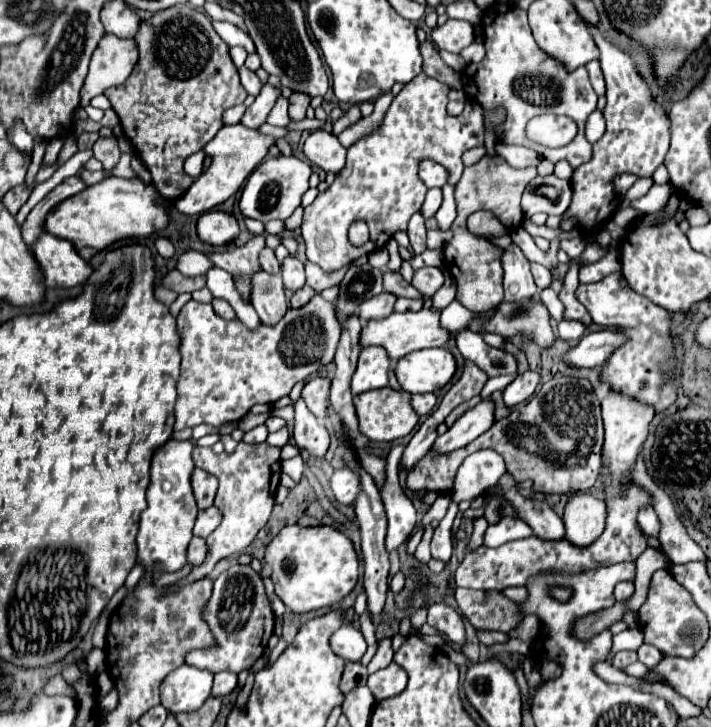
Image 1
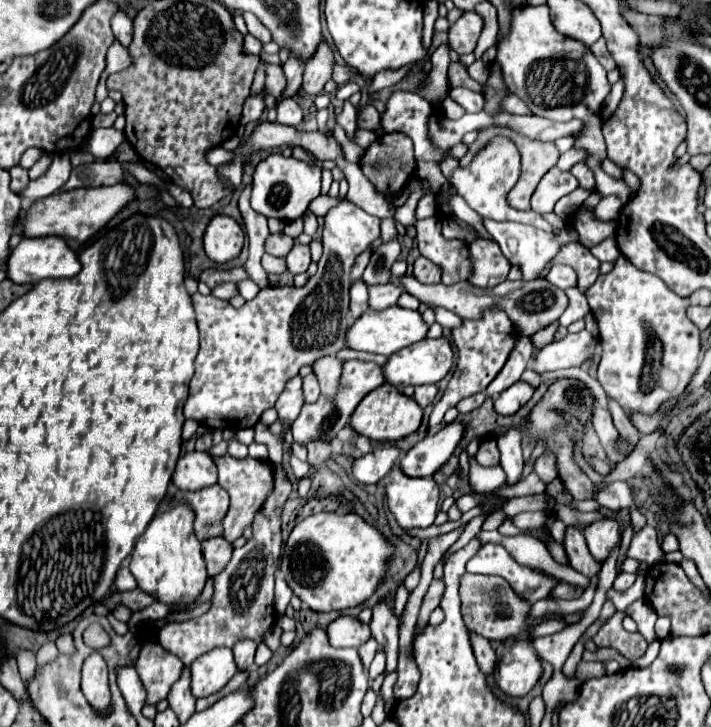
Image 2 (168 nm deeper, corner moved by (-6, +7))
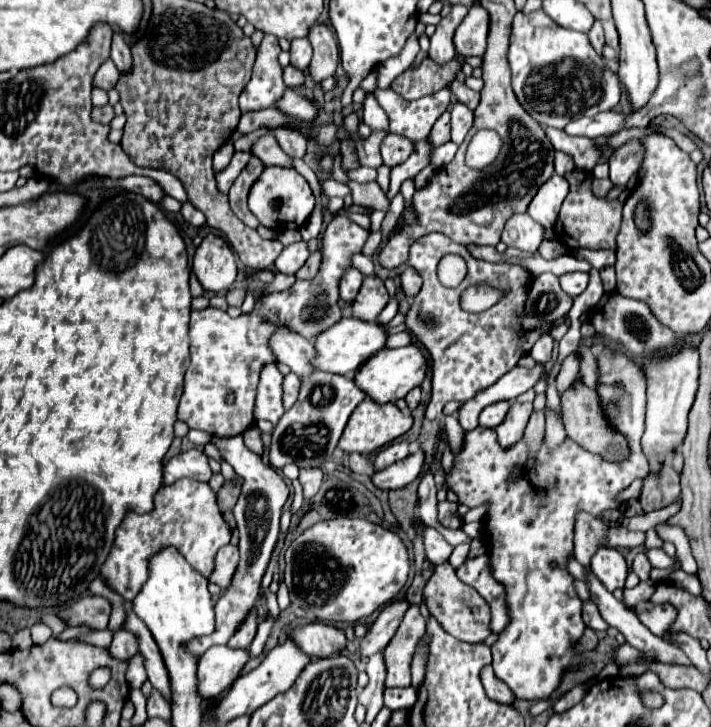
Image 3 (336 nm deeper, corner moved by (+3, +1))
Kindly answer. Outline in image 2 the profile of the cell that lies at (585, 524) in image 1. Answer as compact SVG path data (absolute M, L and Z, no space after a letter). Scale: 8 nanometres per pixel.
M604 517L600 521L590 523L588 527L584 527L584 537L586 537L586 543L588 543L592 557L604 561L608 557L610 549L618 543L616 519Z

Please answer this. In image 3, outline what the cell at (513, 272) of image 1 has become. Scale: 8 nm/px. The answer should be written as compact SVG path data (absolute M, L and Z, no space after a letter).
M515 213L507 219L501 241L505 241L507 247L517 247L521 251L535 253L539 243L543 241L543 227L527 213Z

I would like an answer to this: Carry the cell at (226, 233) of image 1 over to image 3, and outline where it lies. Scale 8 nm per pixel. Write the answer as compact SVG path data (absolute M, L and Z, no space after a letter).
M207 235L193 257L193 273L205 291L227 291L237 277L231 247L219 235Z

